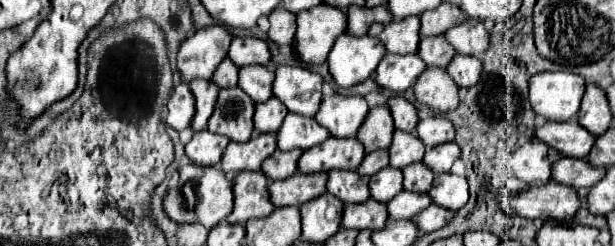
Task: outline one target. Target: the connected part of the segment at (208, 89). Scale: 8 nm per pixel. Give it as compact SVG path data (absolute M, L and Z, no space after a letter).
M193 80L189 82L189 88L195 96L195 116L191 120L191 130L199 132L207 128L207 120L213 114L219 88L213 86L213 82L209 80Z

